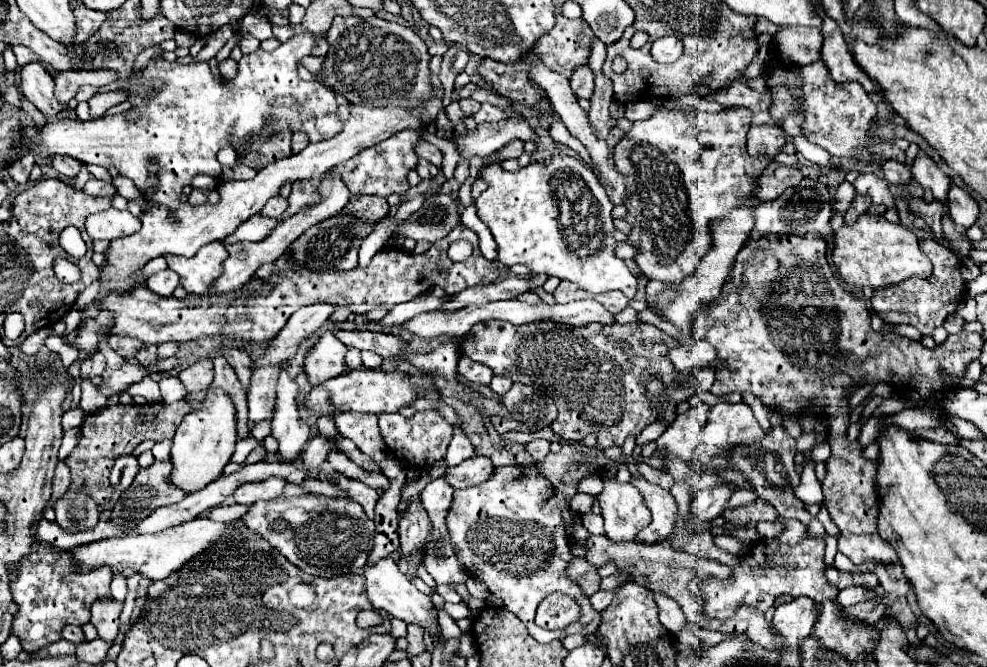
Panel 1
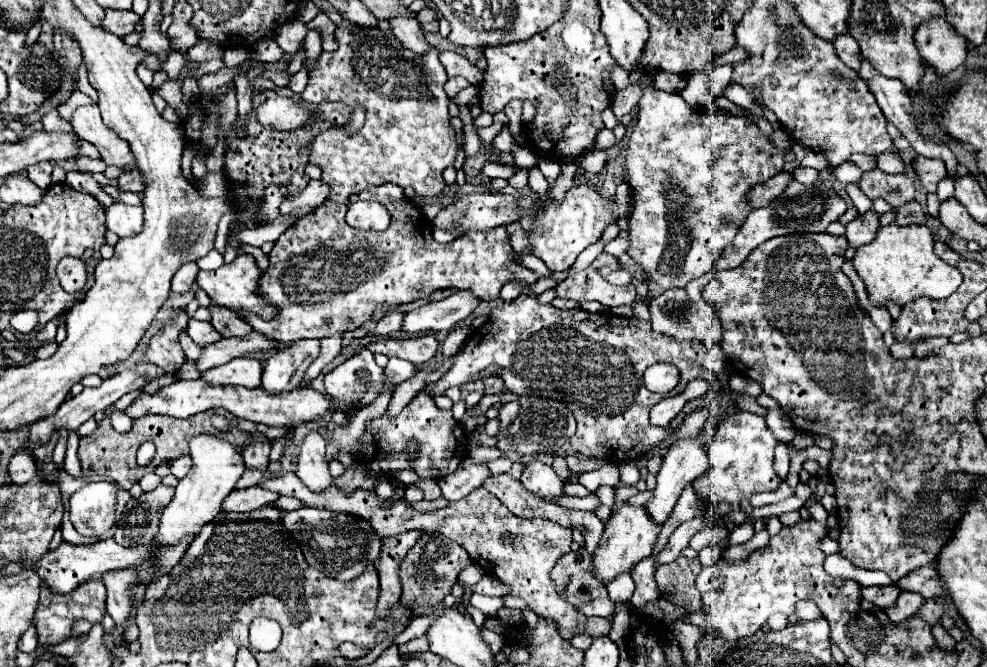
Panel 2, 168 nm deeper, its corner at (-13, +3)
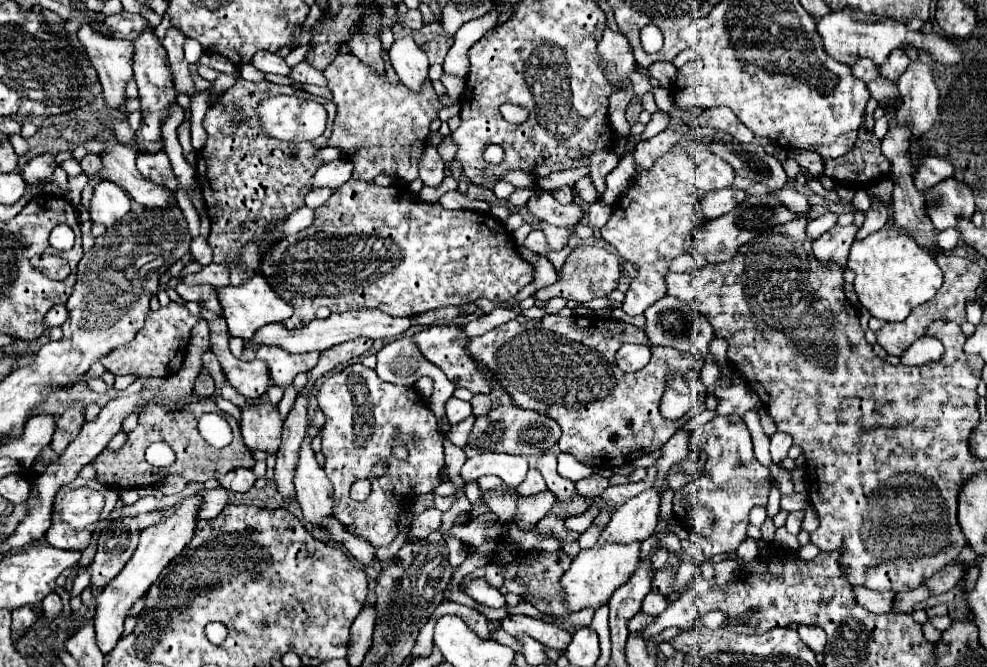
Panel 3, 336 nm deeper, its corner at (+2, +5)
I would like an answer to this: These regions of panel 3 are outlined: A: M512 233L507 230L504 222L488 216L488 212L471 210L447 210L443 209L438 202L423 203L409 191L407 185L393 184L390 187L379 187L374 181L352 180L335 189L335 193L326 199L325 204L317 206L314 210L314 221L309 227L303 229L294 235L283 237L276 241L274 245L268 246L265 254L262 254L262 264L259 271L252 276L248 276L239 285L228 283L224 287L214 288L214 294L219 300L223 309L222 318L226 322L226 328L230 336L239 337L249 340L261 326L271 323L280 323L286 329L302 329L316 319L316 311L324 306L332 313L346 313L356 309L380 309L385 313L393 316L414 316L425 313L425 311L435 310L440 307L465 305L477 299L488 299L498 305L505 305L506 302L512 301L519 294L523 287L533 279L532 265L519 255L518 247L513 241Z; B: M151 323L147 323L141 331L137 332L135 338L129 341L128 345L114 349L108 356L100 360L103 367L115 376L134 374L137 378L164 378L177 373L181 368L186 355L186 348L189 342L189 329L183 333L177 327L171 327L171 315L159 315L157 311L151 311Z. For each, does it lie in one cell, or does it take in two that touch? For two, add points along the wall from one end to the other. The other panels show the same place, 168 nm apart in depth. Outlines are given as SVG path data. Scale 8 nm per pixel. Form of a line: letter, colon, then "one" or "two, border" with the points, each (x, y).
A: two, border (259, 271), (269, 287), (292, 309), (292, 313), (282, 322)
B: one

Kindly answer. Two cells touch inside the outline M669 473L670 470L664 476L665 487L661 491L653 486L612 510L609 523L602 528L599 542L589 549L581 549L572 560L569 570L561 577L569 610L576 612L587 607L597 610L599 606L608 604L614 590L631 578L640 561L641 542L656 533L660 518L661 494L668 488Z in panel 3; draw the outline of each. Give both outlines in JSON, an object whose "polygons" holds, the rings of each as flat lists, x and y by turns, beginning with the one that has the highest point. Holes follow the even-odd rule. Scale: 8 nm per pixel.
{"polygons":[[[670,470,664,476,665,487,661,491,653,486,612,510,598,541,629,544,653,536,660,518,661,494,668,488,669,473]],[[598,542,594,547,581,549,572,560,569,570,561,577,569,610,576,612,587,607,597,610,599,606,608,604,614,590,625,584,637,569,640,549,641,542,629,544]]]}

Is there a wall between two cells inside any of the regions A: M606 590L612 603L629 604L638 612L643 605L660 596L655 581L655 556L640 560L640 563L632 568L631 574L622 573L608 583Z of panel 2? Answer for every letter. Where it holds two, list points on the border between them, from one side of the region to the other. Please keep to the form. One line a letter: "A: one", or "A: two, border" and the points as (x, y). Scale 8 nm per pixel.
A: two, border (631, 574), (634, 590), (628, 600), (629, 603)

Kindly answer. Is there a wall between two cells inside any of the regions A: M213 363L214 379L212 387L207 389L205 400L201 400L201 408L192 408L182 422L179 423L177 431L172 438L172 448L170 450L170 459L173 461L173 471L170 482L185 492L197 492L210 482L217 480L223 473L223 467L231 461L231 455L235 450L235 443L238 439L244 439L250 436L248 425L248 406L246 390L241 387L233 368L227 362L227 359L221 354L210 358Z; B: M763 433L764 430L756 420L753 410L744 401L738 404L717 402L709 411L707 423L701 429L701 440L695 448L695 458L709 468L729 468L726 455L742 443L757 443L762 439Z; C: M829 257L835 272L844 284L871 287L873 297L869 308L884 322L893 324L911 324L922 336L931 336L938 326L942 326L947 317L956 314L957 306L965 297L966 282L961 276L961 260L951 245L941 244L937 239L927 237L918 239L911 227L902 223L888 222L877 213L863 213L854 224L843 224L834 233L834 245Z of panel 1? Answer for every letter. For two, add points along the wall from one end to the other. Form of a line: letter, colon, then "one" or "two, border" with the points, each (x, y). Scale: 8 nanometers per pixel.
A: two, border (212, 387), (220, 387), (230, 397), (235, 411), (236, 434), (238, 438)
B: one
C: two, border (920, 239), (919, 247), (930, 261), (929, 275), (907, 277), (894, 284), (874, 289)

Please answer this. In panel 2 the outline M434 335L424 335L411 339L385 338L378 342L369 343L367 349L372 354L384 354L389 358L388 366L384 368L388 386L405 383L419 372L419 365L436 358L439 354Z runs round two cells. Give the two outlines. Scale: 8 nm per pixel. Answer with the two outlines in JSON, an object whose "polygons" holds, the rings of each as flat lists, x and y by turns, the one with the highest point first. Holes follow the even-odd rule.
{"polygons":[[[424,335,415,339,385,338,378,342,369,343,367,349,372,354,384,354,388,358,400,358,419,366,436,358,440,350,438,344,439,342,434,335]],[[396,357,389,358,388,366,384,368,388,386,403,384,408,379,415,377,418,372,419,367,417,365]]]}

